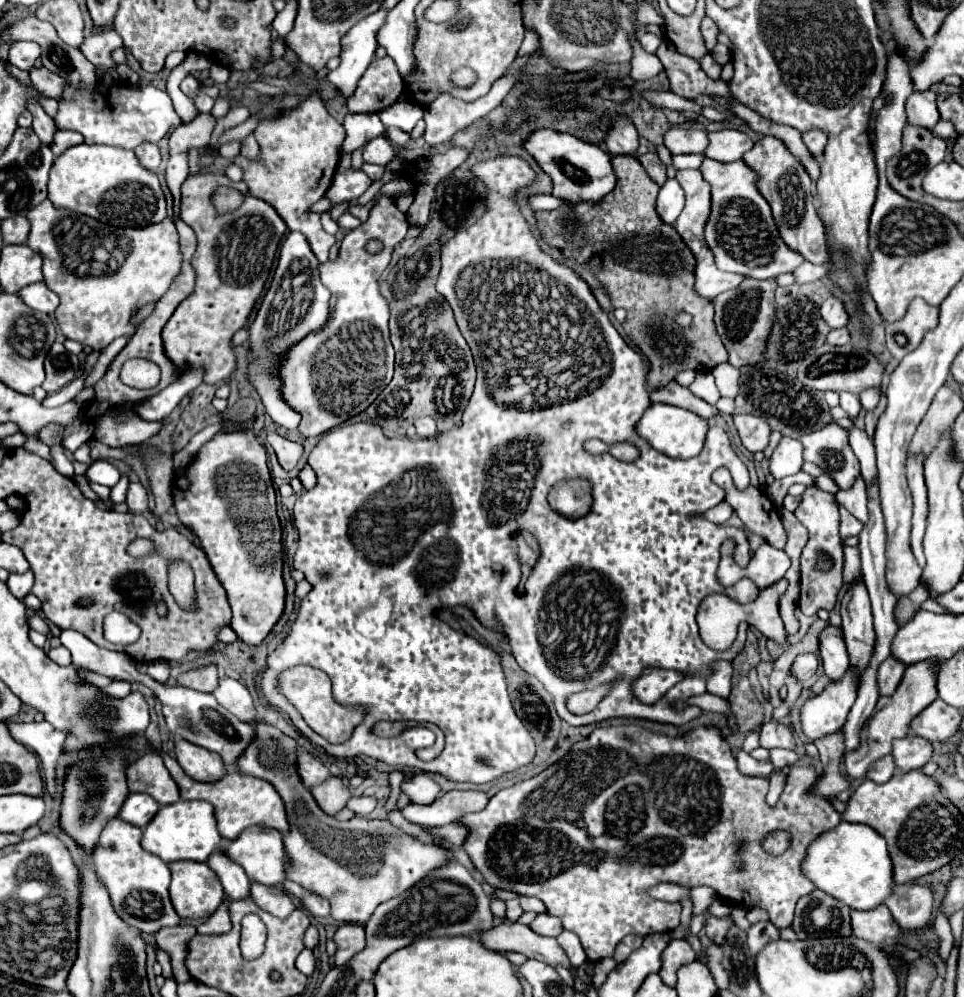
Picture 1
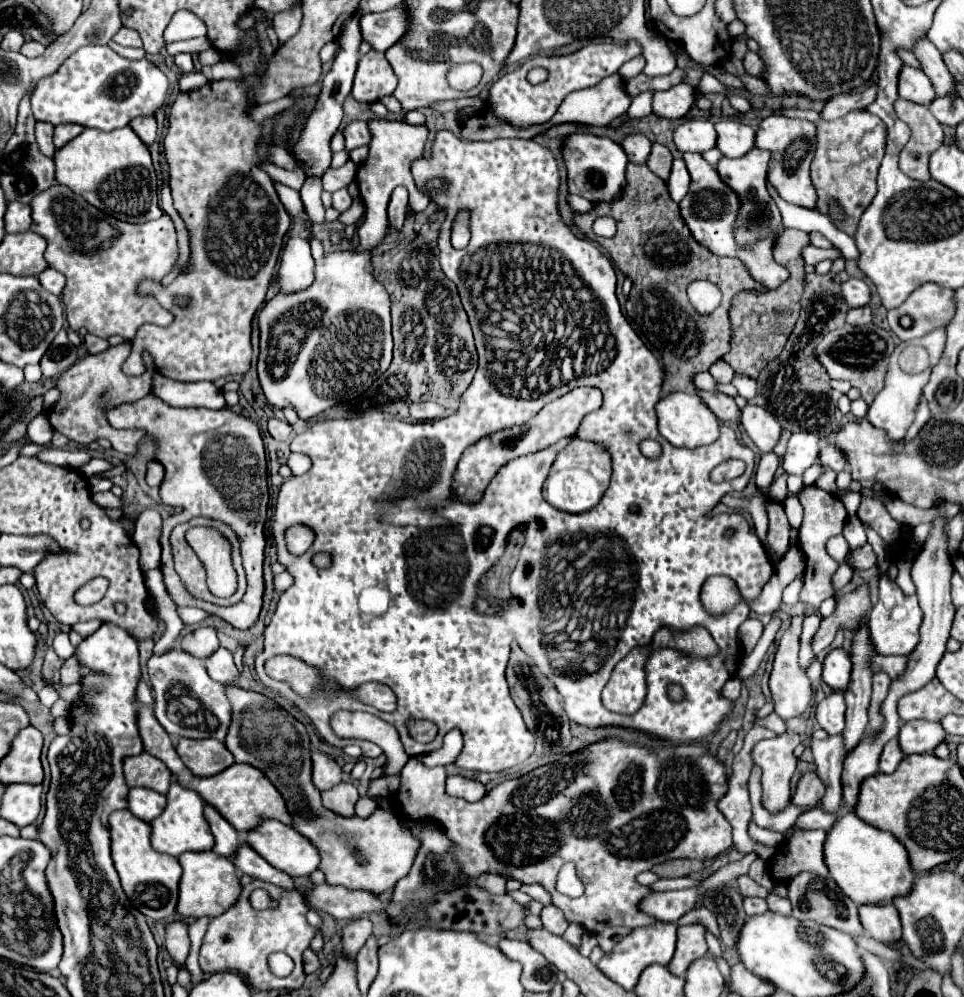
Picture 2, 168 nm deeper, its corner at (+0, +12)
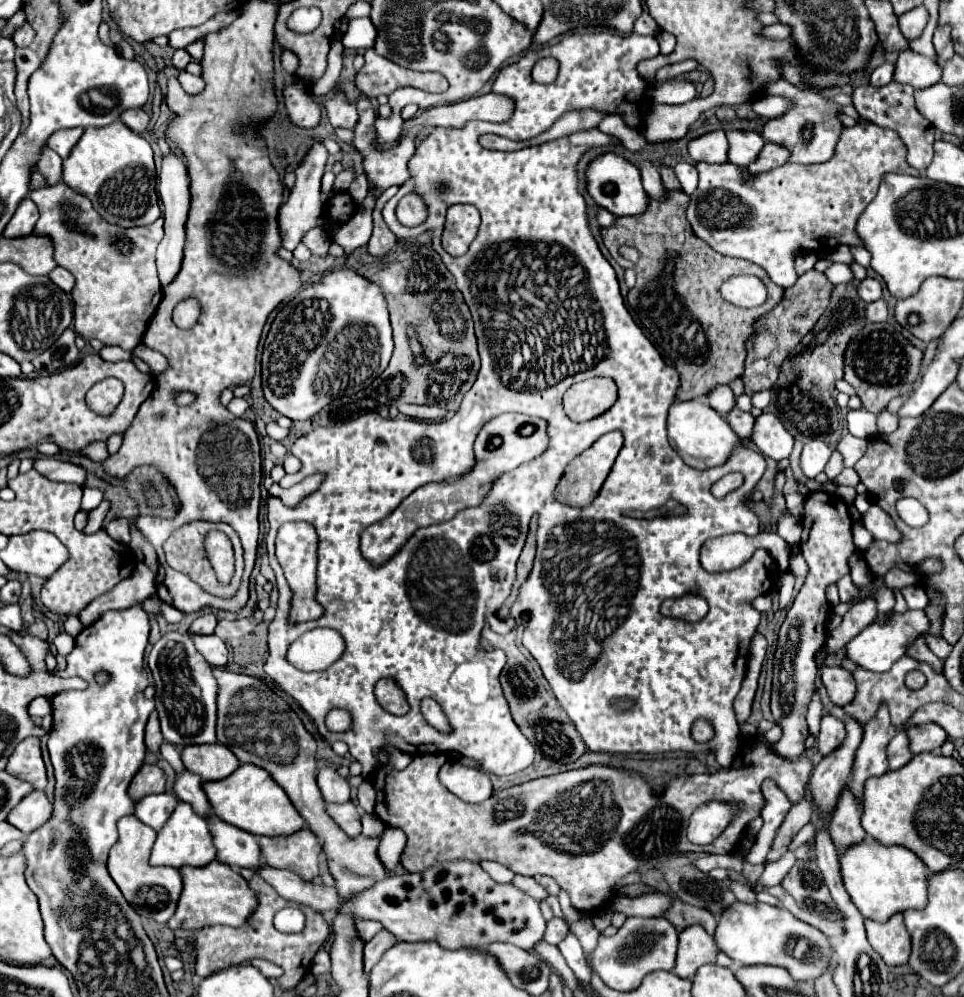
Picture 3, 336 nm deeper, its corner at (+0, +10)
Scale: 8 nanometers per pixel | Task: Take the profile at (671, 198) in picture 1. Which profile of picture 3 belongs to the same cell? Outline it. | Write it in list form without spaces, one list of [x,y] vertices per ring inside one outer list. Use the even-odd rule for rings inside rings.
[[[679,162],[675,166],[675,174],[683,186],[683,192],[685,194],[693,194],[695,188],[697,188],[697,168],[693,164],[687,164],[687,162]]]

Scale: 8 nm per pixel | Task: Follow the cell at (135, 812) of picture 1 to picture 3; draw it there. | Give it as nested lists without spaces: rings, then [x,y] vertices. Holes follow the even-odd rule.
[[[163,792],[163,794],[157,794],[157,796],[155,794],[145,796],[135,804],[135,816],[143,824],[147,824],[155,830],[161,830],[161,826],[165,826],[165,822],[173,814],[177,802],[179,802],[177,796],[169,794],[169,792]]]

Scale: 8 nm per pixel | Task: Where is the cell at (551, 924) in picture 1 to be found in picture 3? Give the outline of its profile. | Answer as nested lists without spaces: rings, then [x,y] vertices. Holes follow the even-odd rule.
[[[553,918],[547,922],[547,932],[545,932],[545,942],[549,944],[559,944],[565,936],[569,934],[569,928],[567,924],[561,920],[561,918]]]

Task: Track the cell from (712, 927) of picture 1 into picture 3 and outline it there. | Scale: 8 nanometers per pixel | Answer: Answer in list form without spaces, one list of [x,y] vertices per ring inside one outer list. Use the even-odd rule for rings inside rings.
[[[671,898],[671,908],[665,912],[665,918],[681,932],[685,930],[687,926],[693,926],[693,924],[699,924],[703,926],[709,934],[715,932],[715,926],[717,926],[717,920],[715,916],[705,910],[705,908],[699,908],[699,906],[691,906],[679,898]]]

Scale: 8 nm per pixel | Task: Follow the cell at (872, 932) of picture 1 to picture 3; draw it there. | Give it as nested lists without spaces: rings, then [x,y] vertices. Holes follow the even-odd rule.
[[[895,914],[889,922],[865,922],[867,938],[881,954],[887,966],[901,966],[907,964],[911,954],[911,936],[903,924],[903,914]]]

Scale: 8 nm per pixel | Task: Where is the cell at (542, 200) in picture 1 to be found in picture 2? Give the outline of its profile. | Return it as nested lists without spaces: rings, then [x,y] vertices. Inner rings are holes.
[[[569,194],[567,196],[567,202],[569,202],[569,206],[575,210],[575,212],[585,212],[585,210],[589,210],[589,208],[593,208],[593,204],[589,202],[589,200],[585,200],[585,198],[581,198],[581,196],[577,196],[577,194]]]

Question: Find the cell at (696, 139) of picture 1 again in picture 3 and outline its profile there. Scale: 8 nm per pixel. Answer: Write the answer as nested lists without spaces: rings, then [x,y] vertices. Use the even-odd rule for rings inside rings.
[[[713,130],[689,142],[689,154],[695,162],[725,164],[727,150],[729,150],[729,142],[725,136],[725,130]]]

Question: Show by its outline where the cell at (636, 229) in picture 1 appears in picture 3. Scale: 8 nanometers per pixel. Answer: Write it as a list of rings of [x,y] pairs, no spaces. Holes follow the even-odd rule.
[[[667,192],[663,202],[651,200],[645,214],[637,218],[617,218],[613,228],[601,230],[603,242],[617,264],[637,270],[637,284],[629,290],[627,302],[639,316],[641,326],[653,336],[677,368],[681,376],[677,400],[707,396],[715,386],[731,384],[735,378],[741,378],[747,358],[747,340],[755,334],[755,322],[773,310],[785,292],[781,286],[773,284],[757,264],[723,256],[697,238],[685,218],[687,204],[689,196],[685,192]],[[621,246],[637,248],[639,262],[631,264],[625,260],[619,254]],[[739,274],[757,276],[767,286],[769,296],[763,306],[743,310],[721,298],[719,286]]]

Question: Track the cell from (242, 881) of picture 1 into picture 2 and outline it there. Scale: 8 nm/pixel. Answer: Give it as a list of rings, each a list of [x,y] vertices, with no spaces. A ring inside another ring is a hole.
[[[205,806],[205,816],[207,816],[207,820],[211,824],[211,832],[215,836],[213,852],[219,856],[225,856],[225,858],[233,858],[243,842],[241,834],[223,816],[219,816],[219,812],[215,808]]]

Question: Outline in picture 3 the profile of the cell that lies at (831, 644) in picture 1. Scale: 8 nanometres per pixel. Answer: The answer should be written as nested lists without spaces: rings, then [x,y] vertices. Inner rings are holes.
[[[827,666],[823,670],[821,680],[823,680],[827,694],[835,706],[845,706],[855,698],[855,680],[853,680],[851,672],[847,672],[839,666],[835,666],[835,668]]]

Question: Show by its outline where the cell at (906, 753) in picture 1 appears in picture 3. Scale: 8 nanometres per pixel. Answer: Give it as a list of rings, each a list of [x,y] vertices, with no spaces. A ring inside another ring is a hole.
[[[923,724],[923,726],[913,726],[907,730],[909,742],[911,742],[911,752],[935,752],[943,746],[947,740],[947,734],[941,726],[935,724]]]

